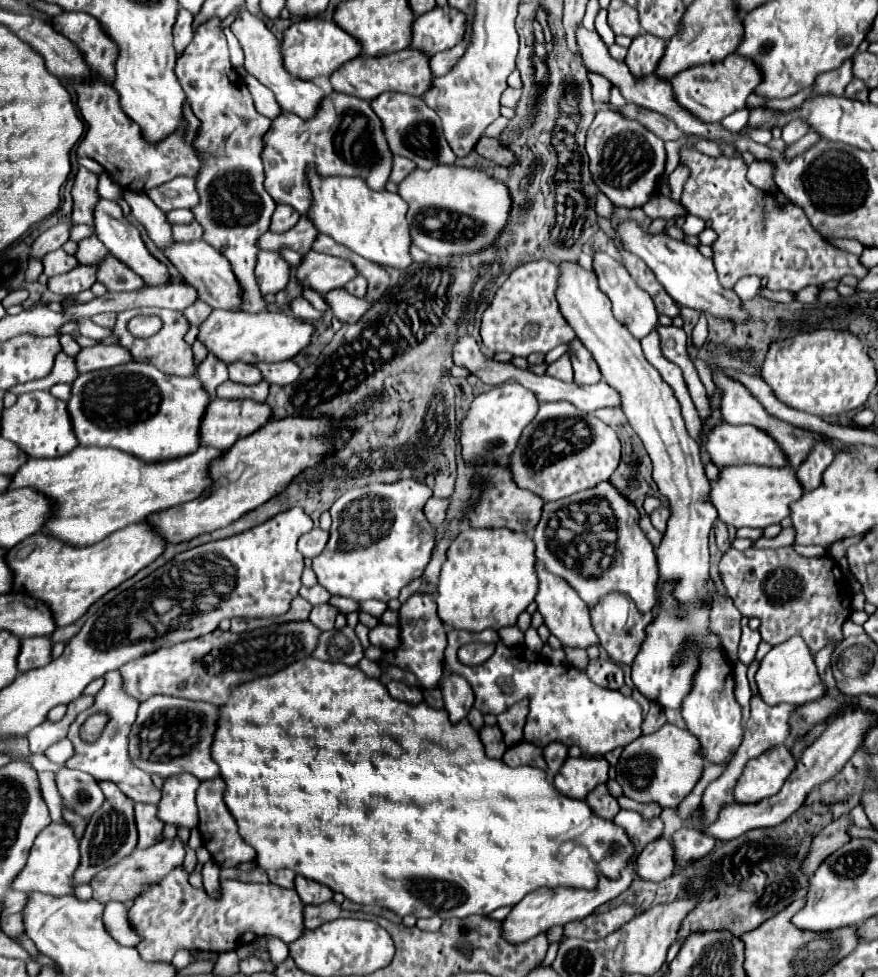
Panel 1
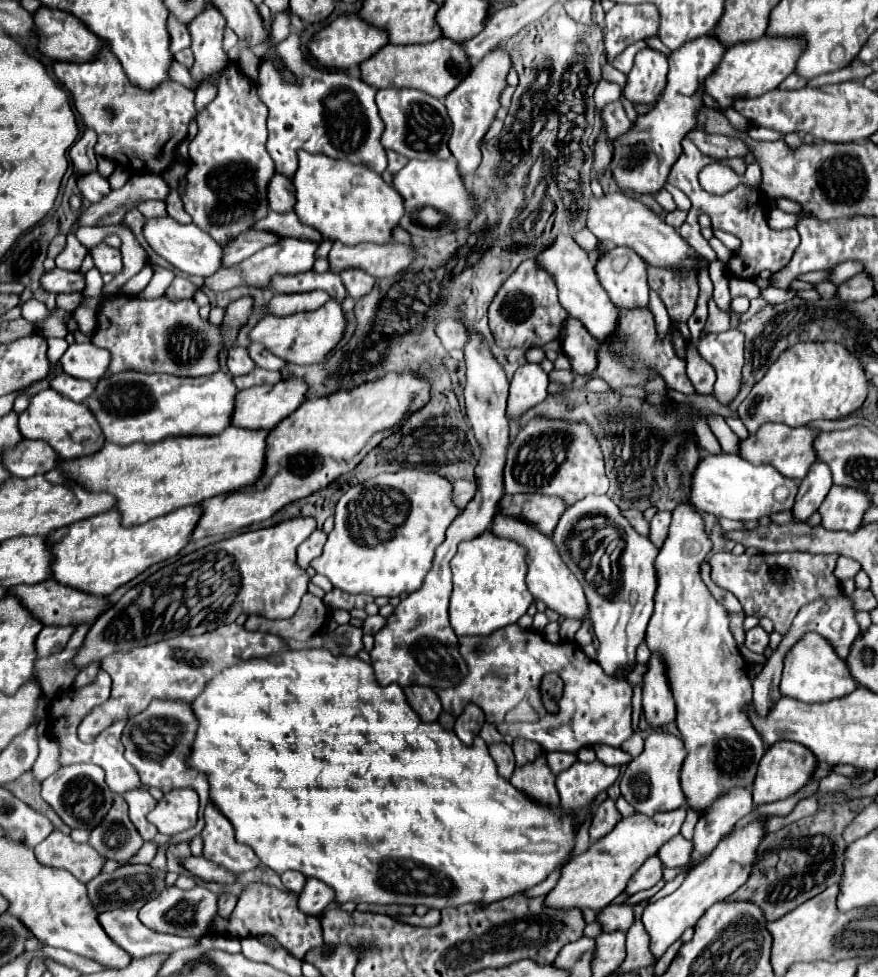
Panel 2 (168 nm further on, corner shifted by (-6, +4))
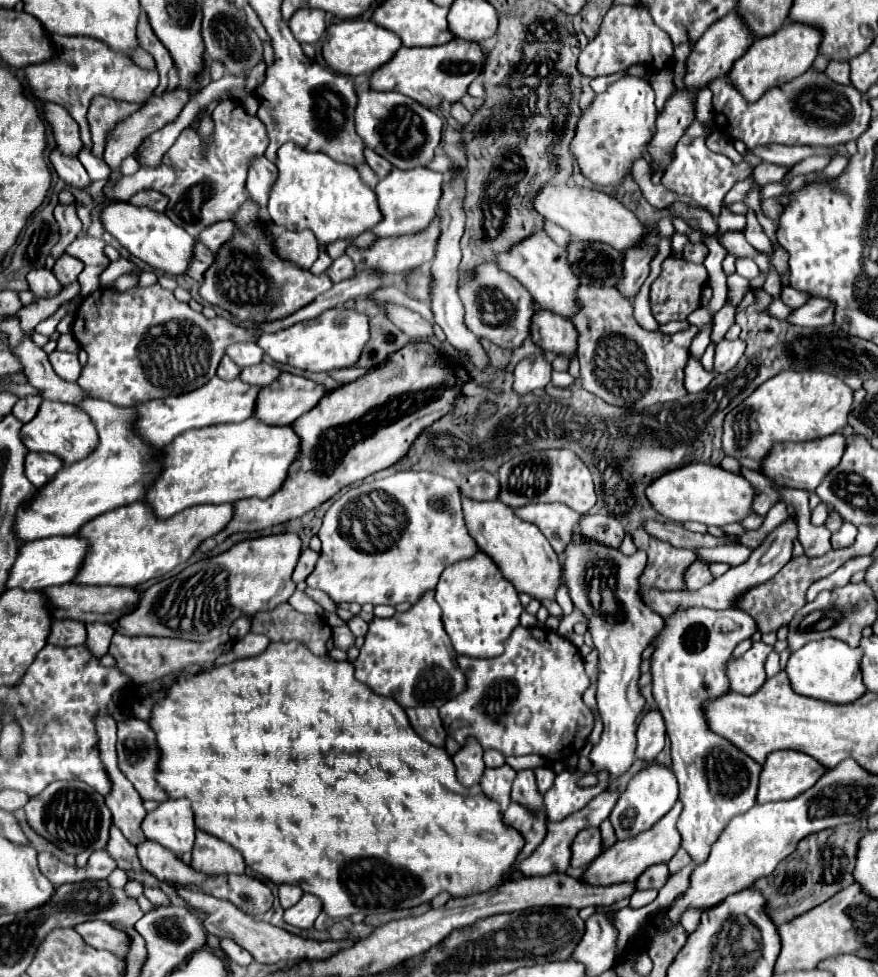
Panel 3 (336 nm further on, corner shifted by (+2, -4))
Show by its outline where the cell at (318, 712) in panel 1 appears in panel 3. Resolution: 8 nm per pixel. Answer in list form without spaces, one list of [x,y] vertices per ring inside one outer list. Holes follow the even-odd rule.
[[[299,641],[269,643],[269,647],[255,657],[237,659],[233,663],[203,671],[193,677],[183,677],[171,687],[167,687],[165,697],[161,697],[153,709],[149,727],[155,731],[157,747],[161,749],[161,763],[157,765],[157,783],[165,789],[169,799],[187,797],[193,803],[197,829],[229,841],[241,855],[247,867],[257,875],[283,885],[299,885],[305,893],[311,893],[323,901],[323,911],[333,917],[349,917],[355,913],[387,913],[395,909],[409,909],[431,901],[441,891],[453,897],[465,897],[471,893],[489,891],[503,881],[503,873],[509,871],[517,853],[523,847],[521,833],[505,827],[503,815],[495,801],[481,793],[481,787],[465,789],[455,777],[455,765],[449,753],[423,741],[411,727],[405,709],[397,705],[391,697],[381,697],[373,693],[365,683],[353,677],[353,665],[349,661],[335,661],[331,657],[313,655],[307,645]]]

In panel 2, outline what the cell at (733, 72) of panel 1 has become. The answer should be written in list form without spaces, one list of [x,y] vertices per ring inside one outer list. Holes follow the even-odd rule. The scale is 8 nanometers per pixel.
[[[761,37],[757,41],[737,43],[723,53],[717,69],[705,79],[705,95],[709,95],[721,109],[729,109],[735,99],[761,97],[763,93],[777,89],[779,83],[793,73],[803,47],[805,43],[801,39],[785,37]]]

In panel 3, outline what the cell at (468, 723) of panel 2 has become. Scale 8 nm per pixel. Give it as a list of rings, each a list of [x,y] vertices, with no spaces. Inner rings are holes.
[[[475,739],[467,741],[467,745],[453,757],[453,763],[457,767],[457,779],[461,785],[473,787],[481,781],[485,763],[483,763],[483,749]]]

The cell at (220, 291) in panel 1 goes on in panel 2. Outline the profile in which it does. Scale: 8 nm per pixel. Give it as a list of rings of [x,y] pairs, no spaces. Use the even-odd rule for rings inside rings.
[[[171,217],[163,219],[147,219],[145,221],[145,239],[147,243],[163,257],[167,259],[173,267],[187,275],[199,275],[199,277],[209,277],[217,269],[221,269],[221,259],[223,259],[223,249],[209,237],[209,233],[201,231],[197,225],[181,225]]]

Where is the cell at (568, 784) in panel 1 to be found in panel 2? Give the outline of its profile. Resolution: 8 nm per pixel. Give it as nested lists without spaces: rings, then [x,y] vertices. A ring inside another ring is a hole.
[[[601,761],[573,763],[565,773],[557,775],[557,791],[561,795],[561,807],[587,809],[595,795],[615,783],[619,767],[609,767]]]

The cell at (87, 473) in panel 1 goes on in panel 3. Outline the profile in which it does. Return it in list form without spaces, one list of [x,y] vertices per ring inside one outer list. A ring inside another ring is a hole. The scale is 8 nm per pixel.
[[[257,417],[233,425],[213,425],[213,429],[183,433],[165,447],[165,469],[147,491],[145,501],[159,519],[167,519],[193,505],[219,505],[247,497],[271,497],[285,483],[289,467],[299,457],[299,449],[301,439],[293,425],[265,425]]]

